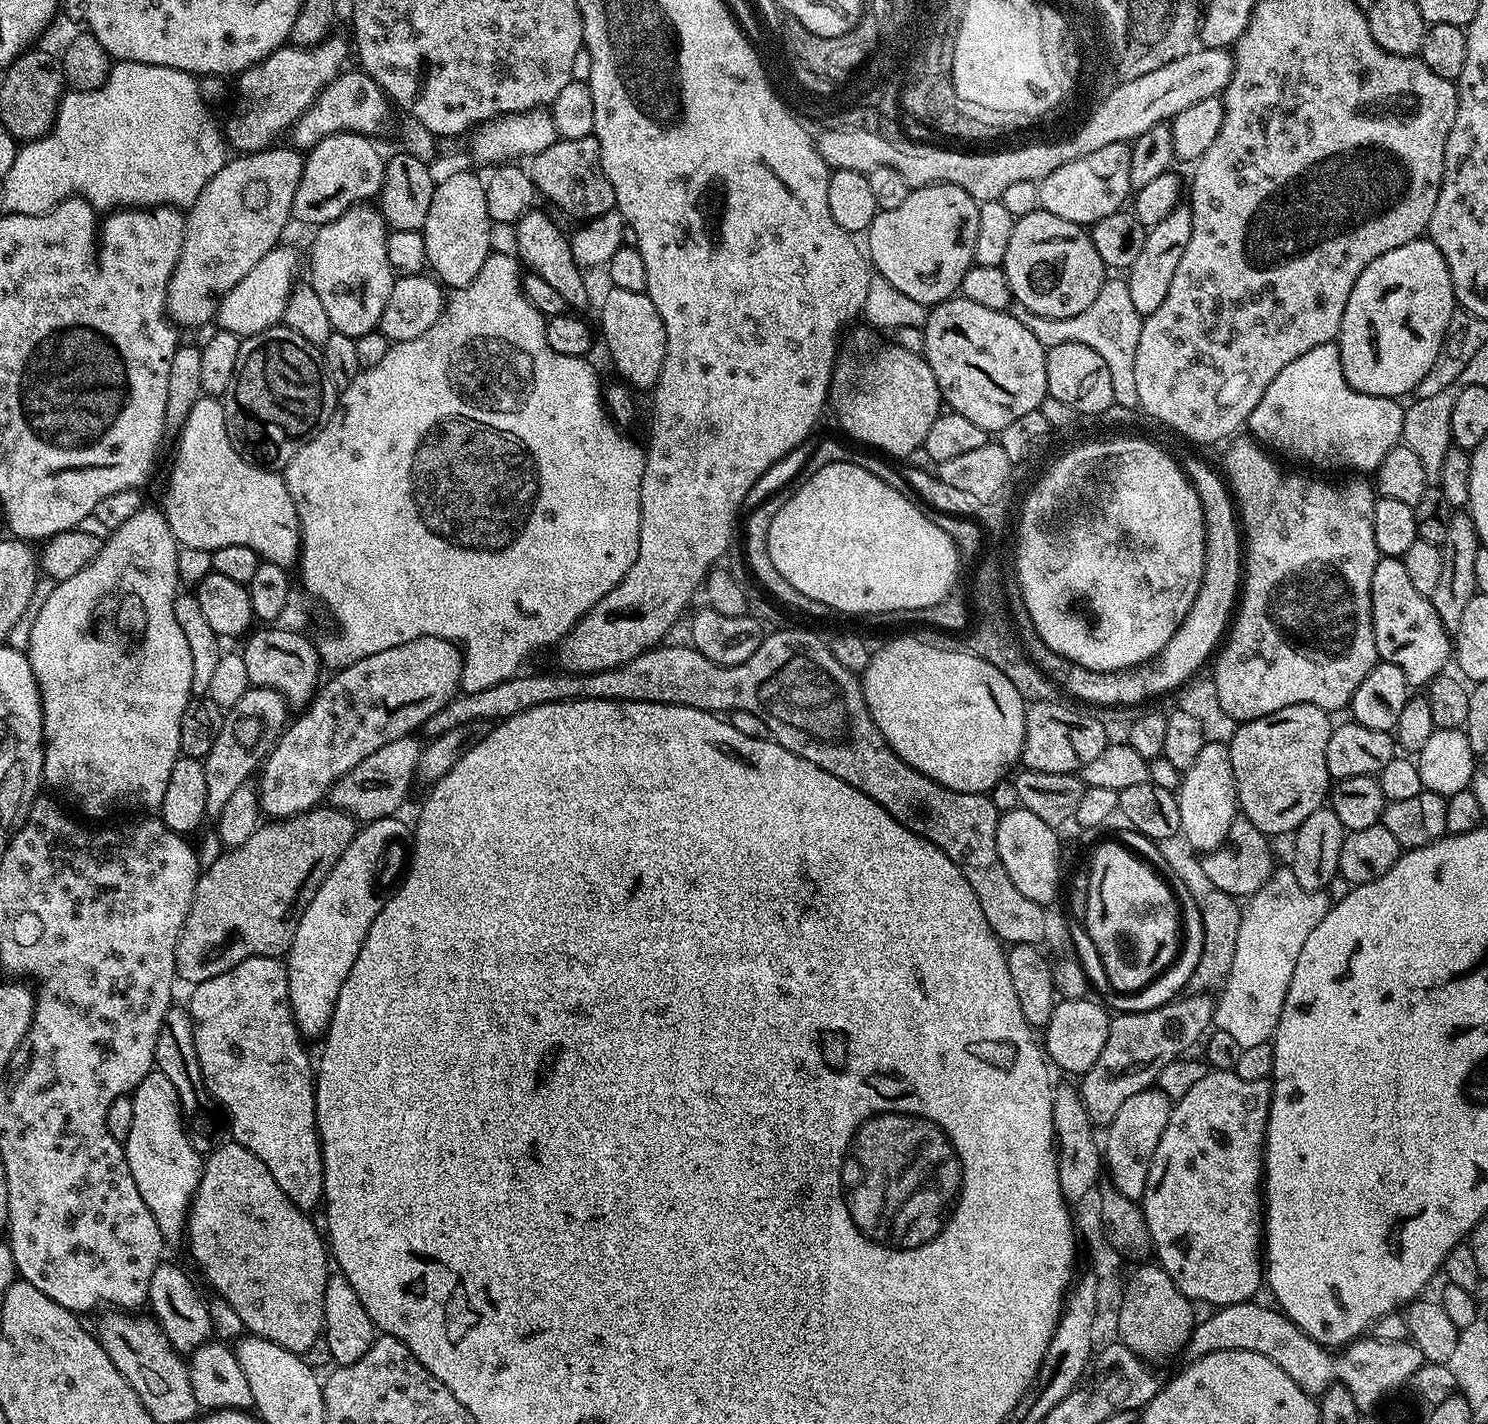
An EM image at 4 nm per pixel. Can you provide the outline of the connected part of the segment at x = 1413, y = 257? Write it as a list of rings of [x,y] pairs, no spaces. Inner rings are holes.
[[[1421,238],[1406,242],[1406,246],[1398,246],[1374,258],[1374,262],[1362,270],[1358,282],[1354,282],[1354,290],[1350,290],[1350,298],[1342,314],[1338,347],[1346,382],[1350,382],[1354,390],[1371,396],[1404,398],[1407,392],[1415,393],[1416,387],[1430,374],[1438,354],[1444,349],[1448,327],[1457,311],[1446,258],[1442,258],[1442,250],[1438,250],[1432,240]]]

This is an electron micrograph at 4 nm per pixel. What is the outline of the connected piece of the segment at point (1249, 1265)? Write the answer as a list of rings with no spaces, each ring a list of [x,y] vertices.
[[[1209,1070],[1204,1078],[1190,1087],[1186,1094],[1177,1099],[1172,1106],[1170,1122],[1166,1130],[1162,1130],[1162,1138],[1158,1142],[1158,1150],[1154,1150],[1154,1158],[1150,1162],[1150,1174],[1146,1182],[1142,1211],[1148,1227],[1148,1238],[1151,1251],[1156,1251],[1155,1259],[1160,1267],[1170,1274],[1174,1286],[1182,1290],[1187,1300],[1211,1306],[1241,1304],[1255,1297],[1255,1292],[1262,1288],[1266,1280],[1266,1268],[1262,1263],[1262,1245],[1264,1243],[1264,1226],[1262,1223],[1262,1181],[1264,1178],[1264,1139],[1268,1129],[1268,1111],[1272,1105],[1272,1085],[1267,1079],[1247,1081],[1240,1078],[1235,1070]]]

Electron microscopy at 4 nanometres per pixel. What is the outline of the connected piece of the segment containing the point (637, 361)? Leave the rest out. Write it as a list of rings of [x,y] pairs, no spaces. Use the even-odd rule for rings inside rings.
[[[609,287],[607,291],[608,293],[604,296],[604,305],[600,308],[600,328],[604,331],[604,344],[608,347],[608,356],[612,359],[617,374],[620,375],[617,377],[636,390],[639,388],[655,389],[666,358],[666,326],[647,292],[614,287]]]

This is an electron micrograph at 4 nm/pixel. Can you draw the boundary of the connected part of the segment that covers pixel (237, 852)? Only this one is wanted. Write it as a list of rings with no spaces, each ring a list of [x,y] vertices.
[[[317,806],[308,812],[300,812],[296,816],[290,816],[287,820],[273,819],[271,822],[261,823],[256,833],[248,838],[246,842],[237,848],[227,849],[213,865],[201,871],[200,879],[196,881],[192,905],[176,947],[176,971],[178,976],[197,985],[222,974],[226,970],[230,970],[234,966],[238,966],[238,962],[242,962],[246,958],[254,958],[255,956],[283,957],[294,942],[294,934],[298,930],[306,906],[312,901],[314,894],[322,886],[322,882],[330,874],[332,867],[338,862],[338,858],[342,858],[346,846],[350,846],[350,842],[354,842],[357,831],[358,821],[352,813],[341,812],[339,808],[331,806]]]

